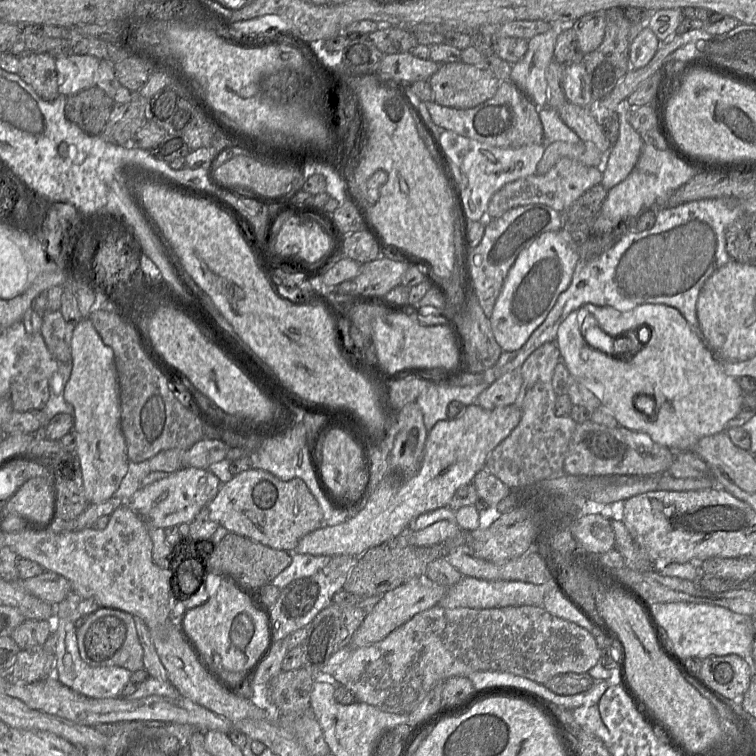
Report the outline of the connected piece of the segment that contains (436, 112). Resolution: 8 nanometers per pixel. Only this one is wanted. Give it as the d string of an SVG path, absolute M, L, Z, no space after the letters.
M510 80L499 81L498 90L491 99L468 110L441 106L434 100L427 102L426 107L433 122L438 127L490 146L498 148L520 148L544 143L543 127L538 113L539 108Z

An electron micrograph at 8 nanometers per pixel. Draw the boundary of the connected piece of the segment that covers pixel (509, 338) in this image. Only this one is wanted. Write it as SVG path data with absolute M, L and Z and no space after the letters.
M563 227L558 231L543 233L518 254L508 271L490 317L494 338L503 351L520 349L545 320L559 295L568 288L578 259L576 243Z

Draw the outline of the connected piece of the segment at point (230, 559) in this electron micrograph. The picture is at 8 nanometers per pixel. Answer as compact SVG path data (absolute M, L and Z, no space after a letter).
M229 532L219 543L215 544L212 553L206 562L206 576L208 573L216 573L222 579L230 579L239 586L251 592L253 595L259 587L271 583L272 580L287 568L292 561L291 553L284 550L277 550L255 542L249 538Z

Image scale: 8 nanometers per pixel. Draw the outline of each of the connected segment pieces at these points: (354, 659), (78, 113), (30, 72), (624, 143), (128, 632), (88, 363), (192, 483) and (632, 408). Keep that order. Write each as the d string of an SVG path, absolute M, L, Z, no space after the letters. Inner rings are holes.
M434 606L428 610L420 612L413 616L409 621L395 629L383 640L374 644L361 647L352 648L345 647L331 656L325 667L322 668L322 675L332 675L332 677L340 684L350 690L357 698L358 702L363 702L378 709L393 713L393 714L407 714L411 712L428 694L428 692L438 683L444 682L447 678L453 676L468 676L472 672L477 671L497 671L508 672L514 675L522 676L530 679L538 684L544 684L550 678L560 674L582 674L588 673L601 658L601 651L597 647L594 636L586 629L578 626L575 623L555 617L547 612L544 608L535 606L508 606L504 608L492 609L471 609L471 608L444 608Z
M97 86L67 96L65 116L89 135L101 135L114 108L114 100Z
M26 54L19 57L19 76L44 100L59 96L55 57L51 54Z
M627 99L623 100L616 109L619 118L619 136L611 147L611 154L601 181L601 185L607 190L628 177L640 157L644 144L640 134L629 121L630 109Z
M100 607L77 626L76 634L80 656L89 666L118 666L126 668L131 673L144 669L143 648L131 614Z
M89 319L73 329L72 369L64 387L65 400L74 408L74 426L85 495L89 503L102 503L114 496L128 470L125 436L121 428L120 386L113 350L108 347Z
M182 467L138 489L128 505L134 512L159 528L189 524L217 496L221 481L208 469Z
M585 304L572 311L560 324L555 343L569 373L591 391L599 388L602 405L612 412L621 427L647 434L653 442L674 452L690 451L703 437L726 432L727 423L741 410L744 391L737 379L724 373L711 349L693 333L684 317L673 307L643 304L629 311L619 311L613 307ZM631 335L638 343L638 351L620 351L618 346L624 346L622 336L629 340ZM600 339L616 339L613 351L618 355L602 352Z

